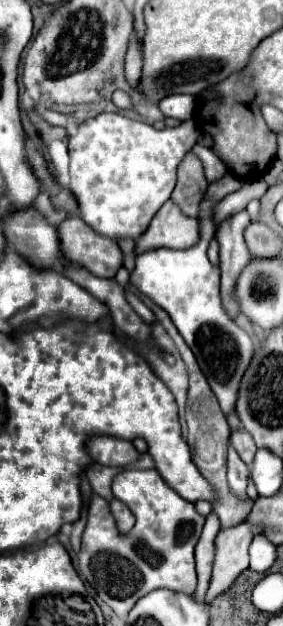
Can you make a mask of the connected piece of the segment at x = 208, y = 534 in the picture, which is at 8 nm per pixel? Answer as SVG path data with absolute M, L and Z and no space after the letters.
M208 513L206 517L206 525L202 531L202 537L196 545L196 573L198 573L198 587L194 593L194 599L198 603L204 603L204 595L210 583L210 575L212 575L212 563L214 563L214 541L216 535L220 531L220 521L216 517L216 513Z

